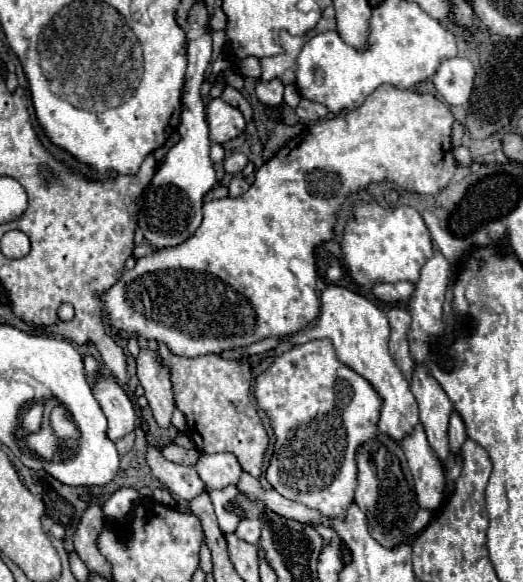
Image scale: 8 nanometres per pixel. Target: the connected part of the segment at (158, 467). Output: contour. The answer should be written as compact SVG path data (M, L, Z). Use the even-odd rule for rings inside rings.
M147 444L145 460L153 476L161 482L163 488L167 488L171 494L175 494L179 500L191 502L199 494L207 492L205 482L199 478L195 466L185 464L173 464L161 456L161 452Z

